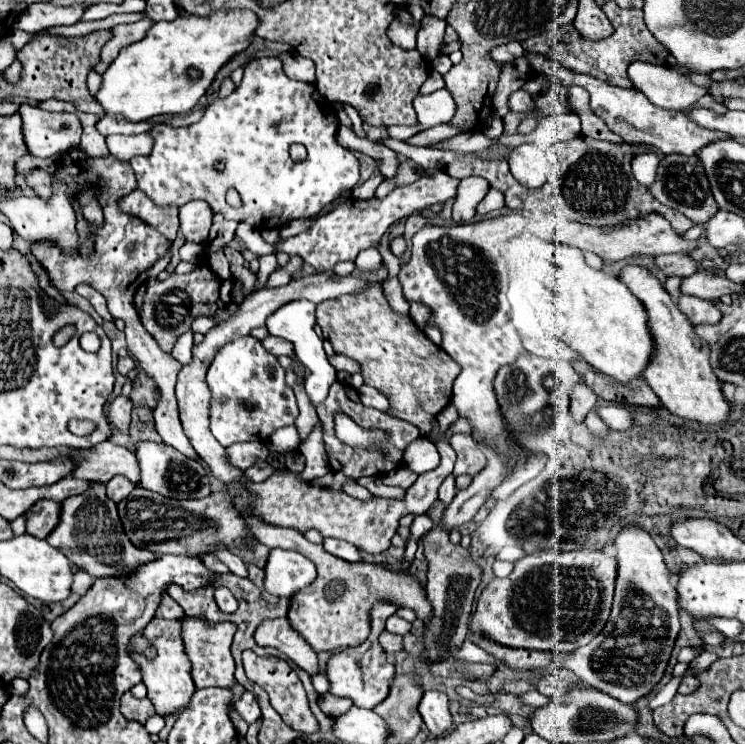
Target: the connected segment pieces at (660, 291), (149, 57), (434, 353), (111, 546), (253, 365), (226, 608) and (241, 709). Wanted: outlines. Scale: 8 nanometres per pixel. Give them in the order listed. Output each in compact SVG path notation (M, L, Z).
M626 265L620 271L620 281L642 301L648 313L648 329L654 341L654 357L644 369L644 379L658 395L660 403L670 413L700 421L702 425L718 425L728 419L728 403L720 391L720 381L710 369L710 349L696 337L692 323L676 307L658 277L646 267Z
M238 11L238 13L214 13L212 17L178 17L176 21L160 21L156 23L148 35L124 47L118 57L108 65L102 73L102 85L94 99L104 107L108 115L124 117L126 121L146 121L156 115L174 115L188 113L198 99L208 91L216 71L238 51L244 51L254 37L254 13Z
M370 283L360 293L322 301L316 307L316 323L336 353L356 359L362 365L364 383L376 387L390 399L390 415L412 421L422 435L430 433L432 419L450 403L458 365L426 335L418 333L412 321L398 317L388 307L380 283Z
M96 481L88 483L88 489L82 495L74 495L62 501L60 521L54 527L54 531L46 537L46 541L52 547L62 549L62 553L66 553L66 557L70 557L74 565L78 565L92 577L110 577L118 573L128 573L136 565L156 559L154 553L142 551L130 543L120 523L116 503L106 495L106 485Z
M252 335L226 343L216 353L206 381L212 391L210 429L224 447L240 441L268 441L278 427L292 425L298 417L294 391L284 381L284 367Z
M218 589L216 593L214 593L214 597L216 597L216 603L218 603L218 607L224 611L224 613L232 613L236 607L238 607L238 603L236 603L236 599L232 597L232 593L228 591L228 589Z
M244 691L238 699L234 699L234 709L238 711L238 715L246 721L246 723L252 723L256 719L260 719L260 707L256 703L256 697L248 691Z

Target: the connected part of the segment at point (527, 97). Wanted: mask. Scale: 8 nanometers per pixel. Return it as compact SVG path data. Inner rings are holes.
M518 89L508 97L508 107L512 113L532 113L536 109L532 95L524 89Z

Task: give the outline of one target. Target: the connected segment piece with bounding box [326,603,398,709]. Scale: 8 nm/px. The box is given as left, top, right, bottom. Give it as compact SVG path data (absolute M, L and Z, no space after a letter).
M376 605L376 623L372 623L372 631L370 637L358 645L358 647L346 647L344 651L334 653L328 663L326 663L326 677L330 681L330 693L336 697L348 697L354 701L356 707L364 707L364 709L372 709L378 703L382 703L388 695L390 689L390 681L394 677L394 665L388 661L386 651L382 649L382 645L378 643L380 633L384 631L384 621L394 615L398 607L394 605Z

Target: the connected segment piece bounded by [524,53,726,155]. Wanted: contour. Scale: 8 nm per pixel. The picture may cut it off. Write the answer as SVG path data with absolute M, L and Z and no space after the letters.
M524 53L524 57L530 63L530 77L550 77L552 81L558 83L558 101L566 107L566 111L574 113L570 99L568 99L568 89L574 85L584 87L590 93L590 109L594 115L598 115L608 127L610 131L614 131L616 135L620 135L626 143L632 145L640 145L640 143L648 143L658 147L662 153L680 153L680 155L694 155L698 149L702 149L702 145L708 145L710 141L722 139L726 137L726 133L718 133L718 131L710 131L700 127L698 123L694 123L692 119L688 119L684 113L674 113L668 109L658 109L656 105L650 105L650 101L646 101L646 97L642 97L642 93L638 93L638 89L628 89L628 87L616 87L610 85L606 81L600 81L592 75L582 75L582 73L574 73L570 69L566 69L564 65L560 65L558 61L552 61L548 55L542 53Z

